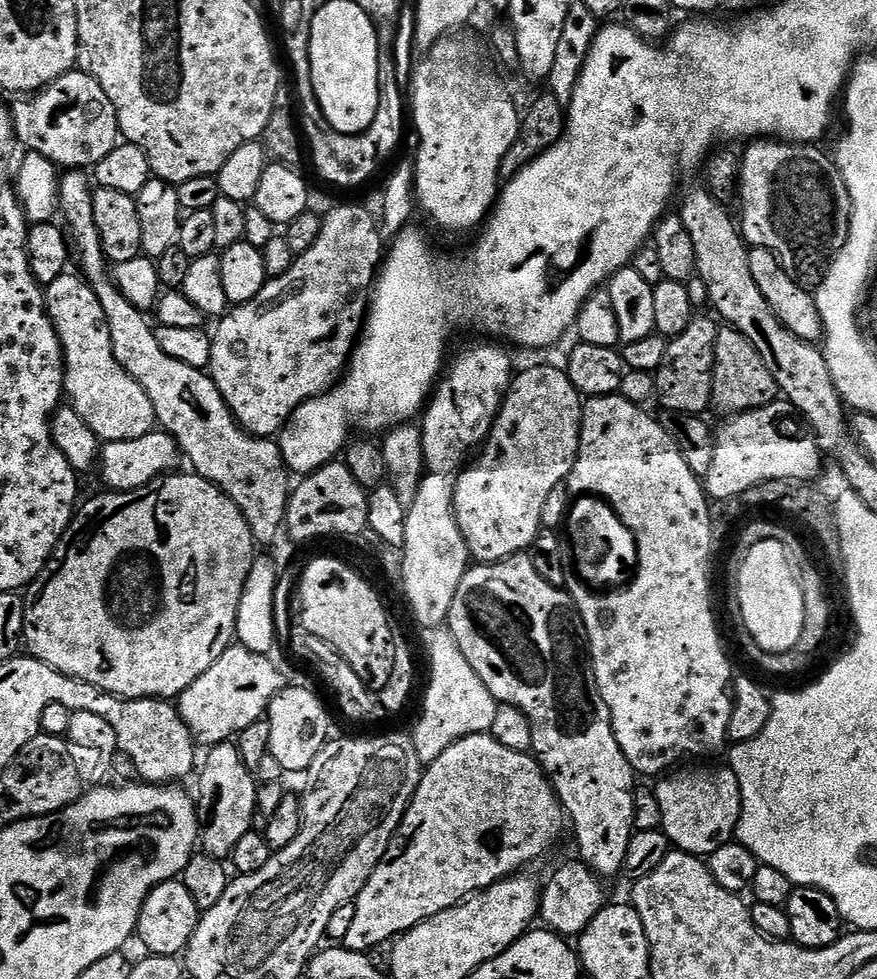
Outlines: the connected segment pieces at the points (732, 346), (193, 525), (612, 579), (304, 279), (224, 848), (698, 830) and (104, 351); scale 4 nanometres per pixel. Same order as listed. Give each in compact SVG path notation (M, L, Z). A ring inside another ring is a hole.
M721 327L715 338L715 366L712 371L711 407L724 416L740 415L750 409L764 408L779 399L774 376L759 357L754 346L736 328Z
M173 470L163 476L157 476L146 486L135 488L129 492L104 490L101 496L79 505L78 511L68 523L64 537L52 552L48 563L44 565L39 576L28 585L24 596L26 606L26 623L24 623L23 647L27 655L41 660L46 666L58 670L63 676L81 680L87 684L98 686L123 700L167 700L178 698L218 658L231 648L236 635L236 619L238 606L242 598L242 590L246 586L246 578L253 564L258 559L258 545L252 538L252 531L246 518L238 510L238 506L218 486L214 486L206 478L197 476L191 471Z
M585 495L571 505L566 517L570 556L576 560L575 575L593 590L615 590L631 581L637 566L636 539L620 521L618 513L603 500ZM572 539L572 544L571 540Z
M340 204L330 209L328 216L326 212L314 246L299 253L286 274L271 277L250 302L235 305L219 317L220 325L211 333L212 353L207 371L245 432L275 437L298 406L328 391L343 377L366 323L370 293L385 248L375 215L372 217L356 204Z
M228 741L216 744L207 751L205 762L203 759L200 771L200 782L198 792L199 803L203 806L211 806L208 820L202 826L200 844L202 850L212 857L226 860L231 857L234 847L239 839L253 831L254 818L258 814L257 794L259 785L255 773L251 771L241 756L237 745ZM204 764L204 766L203 766Z
M723 767L673 771L664 778L669 780L661 779L661 784L655 785L658 806L662 806L662 831L679 851L707 858L735 837L740 817L740 787L731 767Z
M65 274L47 285L46 303L48 316L64 348L64 371L66 373L66 396L70 407L94 430L101 441L133 440L142 438L147 432L157 427L154 406L150 406L150 398L146 398L146 390L118 366L118 358L114 358L114 346L110 346L110 326L106 326L106 313L102 310L102 302L98 302L98 294L88 285L88 281L79 275Z

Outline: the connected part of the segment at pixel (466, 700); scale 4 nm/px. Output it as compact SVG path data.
M440 630L435 633L436 636L428 644L428 660L432 663L432 673L428 676L428 689L424 692L424 709L420 712L420 721L416 724L416 729L411 729L412 745L418 750L418 758L421 765L427 766L441 756L454 742L458 742L467 736L474 734L491 733L494 726L494 714L498 707L498 702L486 690L486 682L474 674L474 666L466 662L466 654L454 642L451 632Z

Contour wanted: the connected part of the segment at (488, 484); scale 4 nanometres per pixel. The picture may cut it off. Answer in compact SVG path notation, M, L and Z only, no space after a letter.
M536 364L525 372L517 371L513 375L488 439L475 459L456 477L456 518L468 540L468 550L473 561L497 564L499 560L508 560L511 556L527 553L531 549L536 535L542 531L542 510L545 509L547 498L553 493L554 486L567 481L580 453L581 419L582 397L563 367Z

